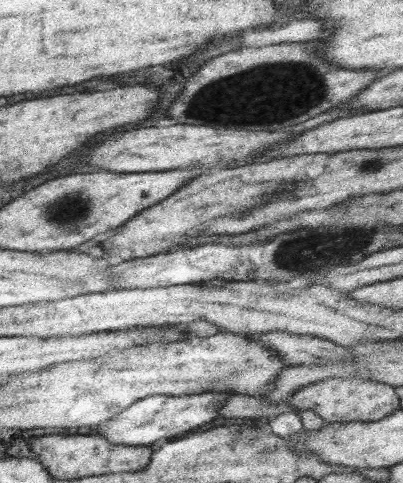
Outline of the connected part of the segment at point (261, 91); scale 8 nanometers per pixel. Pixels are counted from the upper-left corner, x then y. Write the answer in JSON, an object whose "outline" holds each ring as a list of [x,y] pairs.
{"outline":[[[309,41],[309,43],[279,43],[279,45],[265,45],[265,47],[243,47],[237,51],[229,51],[225,55],[219,55],[207,61],[205,67],[201,67],[197,75],[189,83],[185,83],[185,89],[177,95],[175,103],[169,109],[169,117],[177,119],[179,123],[189,123],[189,125],[205,123],[203,107],[205,107],[205,85],[207,85],[207,125],[209,127],[274,132],[289,127],[289,125],[303,123],[319,113],[330,111],[332,107],[338,107],[340,103],[347,103],[376,80],[375,71],[369,71],[369,69],[349,71],[343,67],[325,63],[323,59],[315,55],[315,49],[317,49],[317,41]]]}

